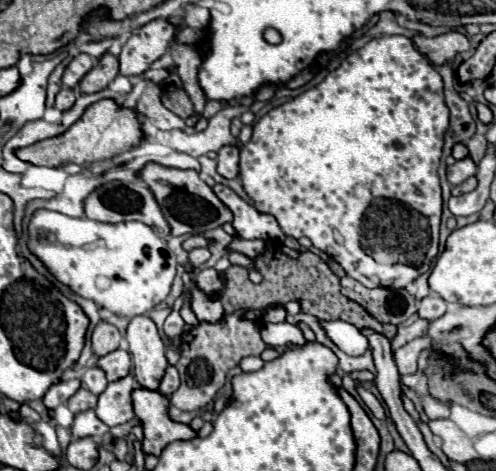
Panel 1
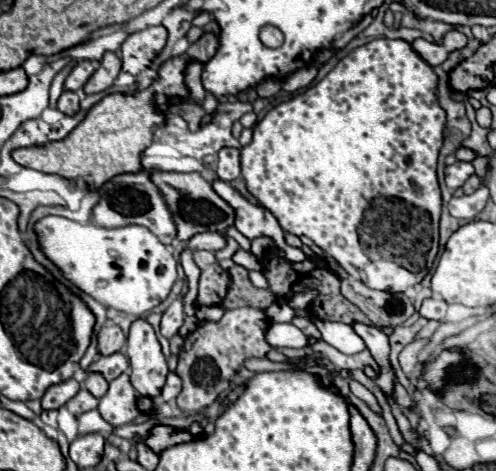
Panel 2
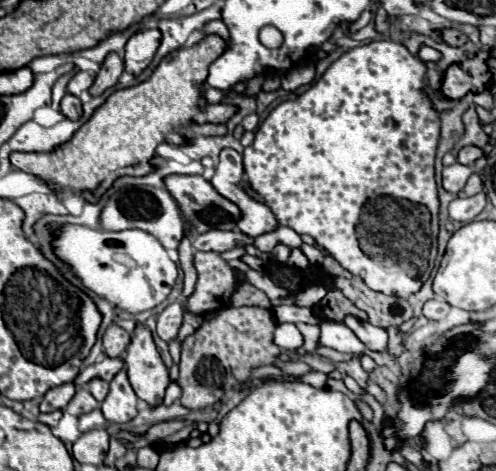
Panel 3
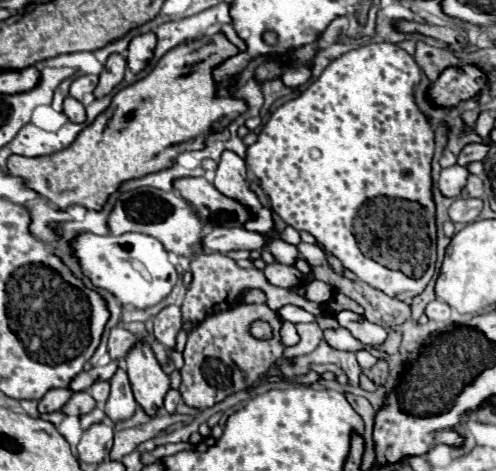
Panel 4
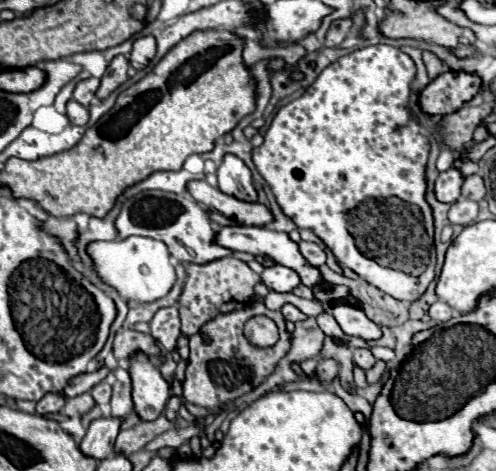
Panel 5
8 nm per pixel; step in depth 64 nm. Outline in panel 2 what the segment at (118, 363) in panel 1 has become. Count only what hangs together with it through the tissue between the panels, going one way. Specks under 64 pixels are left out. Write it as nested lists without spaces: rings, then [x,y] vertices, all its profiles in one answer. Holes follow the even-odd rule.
[[[116,352],[116,354],[110,354],[110,356],[100,356],[96,362],[90,364],[88,372],[100,372],[100,374],[104,374],[104,378],[108,382],[112,382],[122,372],[126,372],[128,366],[130,366],[128,358],[122,352]]]

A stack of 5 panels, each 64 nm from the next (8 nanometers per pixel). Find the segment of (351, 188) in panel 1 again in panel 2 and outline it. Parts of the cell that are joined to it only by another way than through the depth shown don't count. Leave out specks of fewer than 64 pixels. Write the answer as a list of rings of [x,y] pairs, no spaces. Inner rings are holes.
[[[376,38],[356,48],[346,58],[342,58],[334,66],[334,70],[328,72],[324,80],[320,80],[316,86],[310,86],[296,98],[278,104],[254,126],[252,142],[240,150],[242,176],[244,176],[248,192],[258,200],[260,206],[264,206],[276,216],[284,232],[290,232],[294,236],[308,236],[318,248],[322,248],[328,256],[332,256],[350,276],[362,280],[368,288],[386,290],[386,292],[404,292],[408,286],[418,284],[428,274],[426,266],[432,266],[439,248],[442,198],[440,198],[440,186],[436,178],[436,164],[438,164],[438,154],[442,148],[446,112],[438,104],[436,88],[438,88],[438,76],[434,74],[432,66],[426,60],[422,60],[418,52],[412,48],[412,44],[408,44],[406,40]],[[372,254],[378,254],[378,258],[374,260]]]

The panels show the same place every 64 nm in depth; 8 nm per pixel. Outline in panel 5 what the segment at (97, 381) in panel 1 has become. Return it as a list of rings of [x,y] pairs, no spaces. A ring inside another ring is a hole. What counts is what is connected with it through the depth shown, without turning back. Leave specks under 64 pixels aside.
[[[100,382],[90,390],[90,394],[96,400],[96,404],[108,404],[112,396],[112,386],[108,382]]]

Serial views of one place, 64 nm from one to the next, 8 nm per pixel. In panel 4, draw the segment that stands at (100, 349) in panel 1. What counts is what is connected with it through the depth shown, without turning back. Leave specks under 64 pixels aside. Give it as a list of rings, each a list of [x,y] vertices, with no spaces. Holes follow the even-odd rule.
[[[116,326],[110,330],[110,336],[108,336],[108,354],[112,360],[120,360],[128,354],[128,350],[136,344],[136,336],[130,334],[128,330],[124,330],[122,326]]]

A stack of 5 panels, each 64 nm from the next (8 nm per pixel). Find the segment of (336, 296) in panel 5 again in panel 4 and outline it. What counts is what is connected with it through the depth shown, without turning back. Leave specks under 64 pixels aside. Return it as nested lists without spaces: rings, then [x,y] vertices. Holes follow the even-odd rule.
[[[310,280],[306,284],[306,292],[304,292],[304,298],[306,300],[312,300],[312,302],[318,302],[318,304],[324,304],[330,300],[332,292],[336,292],[336,288],[328,286],[326,282],[320,282],[320,280]]]

